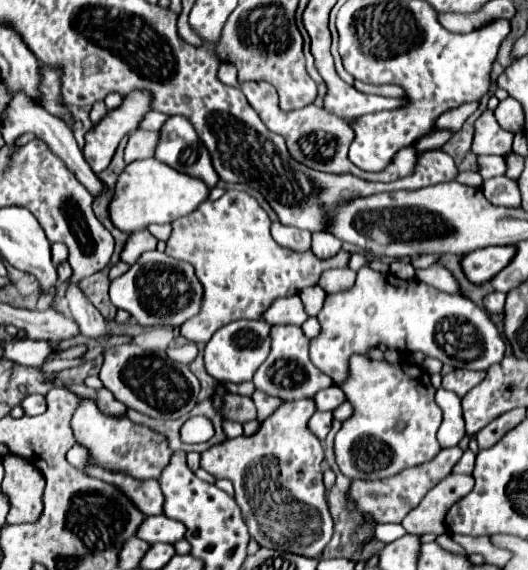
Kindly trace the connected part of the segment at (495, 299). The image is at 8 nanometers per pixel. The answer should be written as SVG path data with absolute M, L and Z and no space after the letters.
M492 292L492 294L488 294L488 296L484 298L486 310L492 312L492 314L502 314L502 312L504 312L504 298L506 298L506 294L502 294L502 292Z

